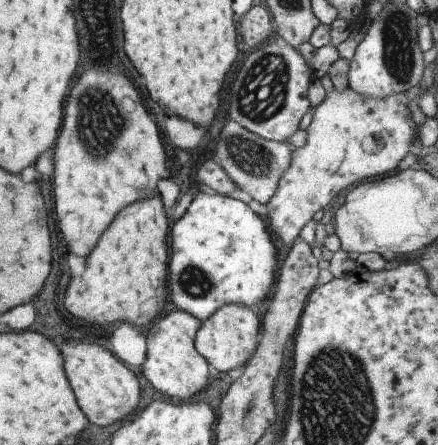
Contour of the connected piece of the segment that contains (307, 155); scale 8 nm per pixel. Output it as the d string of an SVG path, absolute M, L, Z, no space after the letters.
M349 86L338 93L334 90L315 107L314 115L305 129L306 141L301 148L295 149L295 156L289 169L282 175L275 195L265 204L270 229L282 243L296 243L298 233L303 225L311 219L312 214L322 209L328 202L335 199L339 191L350 189L364 179L374 179L384 172L394 171L404 155L410 153L408 145L412 141L412 133L417 138L416 125L406 120L410 115L405 102L405 92L399 92L384 99L361 98Z

